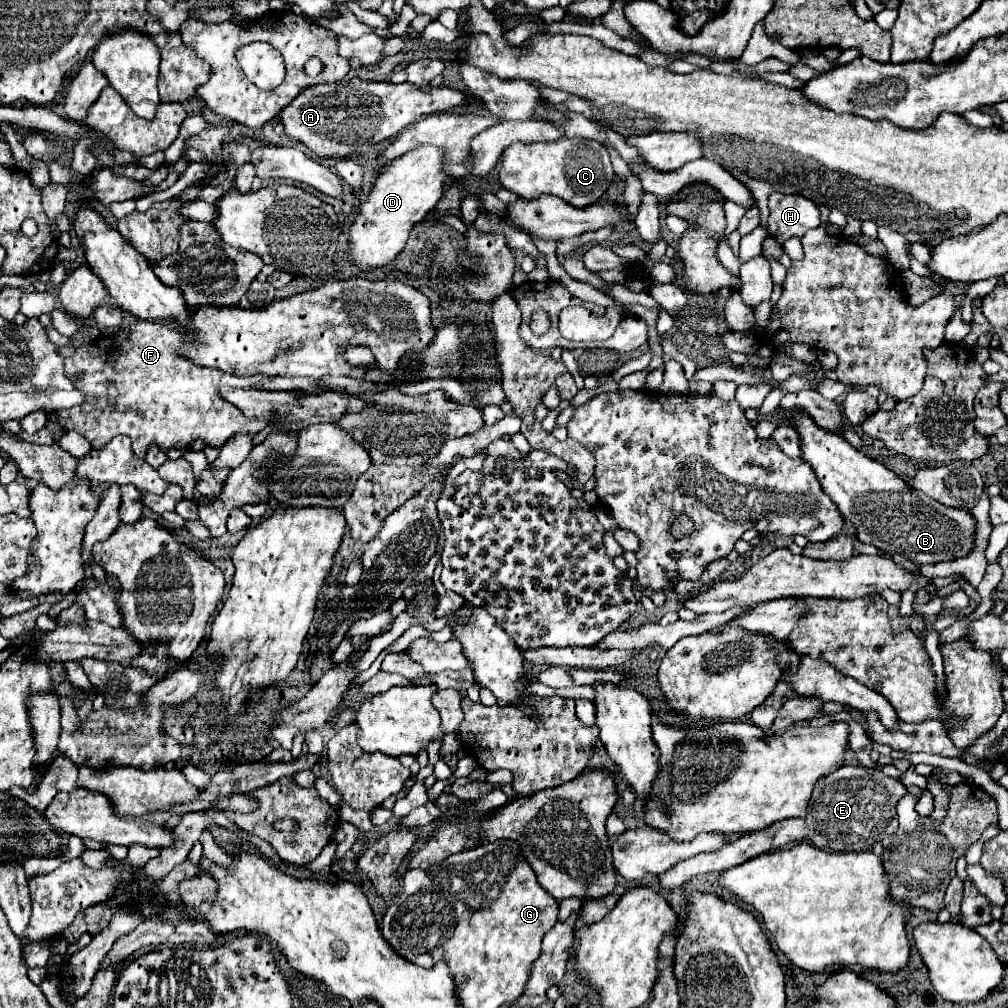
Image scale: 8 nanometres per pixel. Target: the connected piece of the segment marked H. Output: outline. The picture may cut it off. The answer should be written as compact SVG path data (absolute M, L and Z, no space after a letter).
M772 193L768 197L768 233L782 245L790 237L804 237L808 229L814 229L820 225L820 209L806 197L802 195L782 195L782 193Z

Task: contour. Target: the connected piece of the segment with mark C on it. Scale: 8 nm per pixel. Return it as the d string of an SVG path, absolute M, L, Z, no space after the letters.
M562 137L552 143L514 143L502 153L502 169L498 173L500 185L524 199L538 197L542 193L556 195L570 205L584 207L596 199L602 199L604 191L614 179L610 157L602 143L582 137Z

